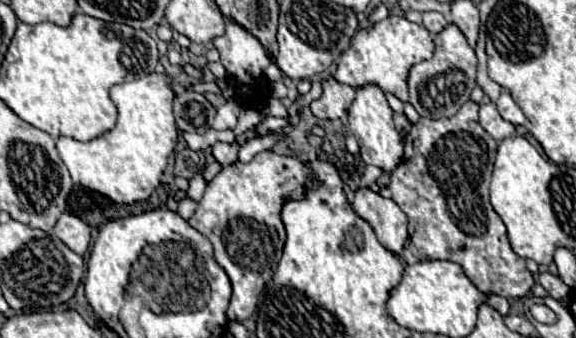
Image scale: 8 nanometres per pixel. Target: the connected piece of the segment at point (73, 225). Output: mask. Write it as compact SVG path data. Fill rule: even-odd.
M72 213L60 215L58 223L54 225L54 235L78 255L84 255L90 243L90 227Z

